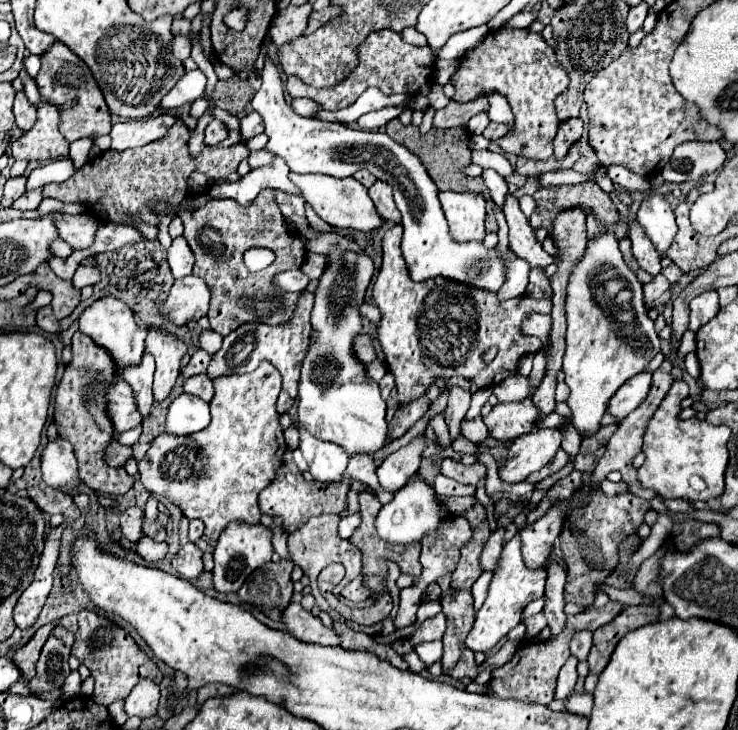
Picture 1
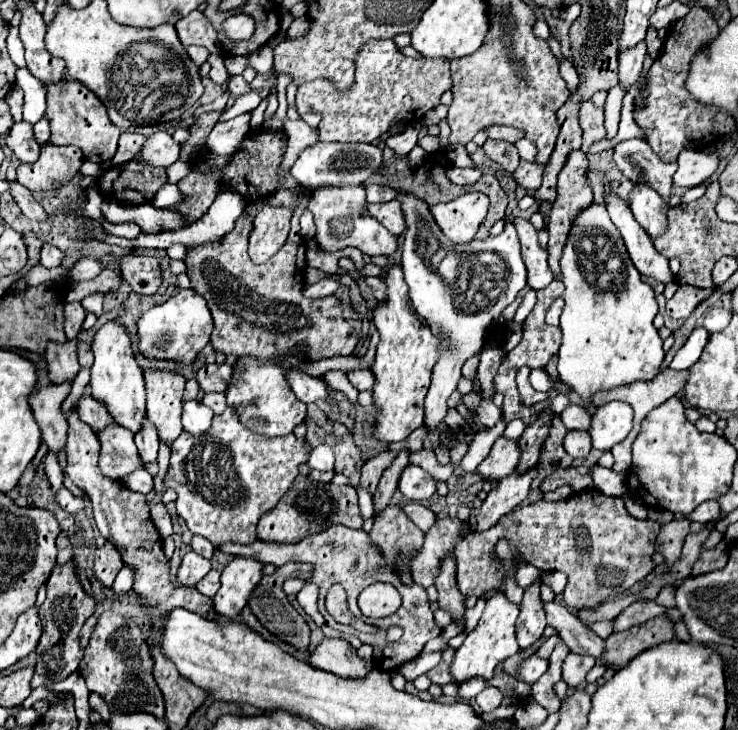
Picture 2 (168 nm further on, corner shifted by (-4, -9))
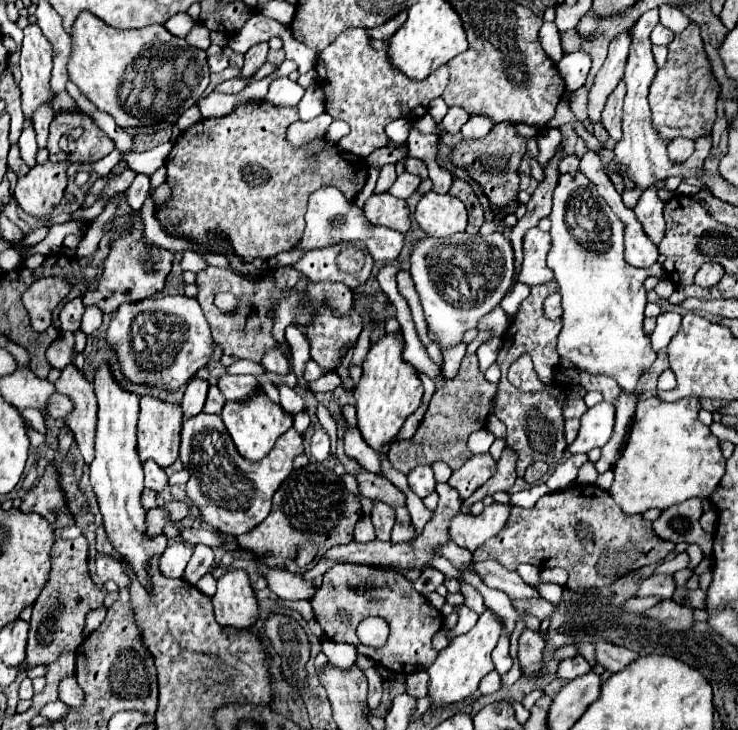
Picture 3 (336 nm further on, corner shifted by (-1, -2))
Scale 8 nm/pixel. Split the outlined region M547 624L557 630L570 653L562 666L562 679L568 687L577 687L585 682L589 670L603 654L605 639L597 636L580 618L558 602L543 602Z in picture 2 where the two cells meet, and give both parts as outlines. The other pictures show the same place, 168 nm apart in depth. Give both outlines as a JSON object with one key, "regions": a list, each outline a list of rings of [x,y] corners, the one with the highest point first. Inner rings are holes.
{"regions":[[[[543,602],[547,624],[557,630],[558,636],[562,638],[570,652],[580,655],[593,656],[599,660],[603,654],[605,639],[597,636],[580,618],[568,608],[558,602]]],[[[570,652],[566,655],[562,666],[562,679],[568,687],[577,687],[585,682],[589,670],[598,662],[589,655],[580,655]]]]}

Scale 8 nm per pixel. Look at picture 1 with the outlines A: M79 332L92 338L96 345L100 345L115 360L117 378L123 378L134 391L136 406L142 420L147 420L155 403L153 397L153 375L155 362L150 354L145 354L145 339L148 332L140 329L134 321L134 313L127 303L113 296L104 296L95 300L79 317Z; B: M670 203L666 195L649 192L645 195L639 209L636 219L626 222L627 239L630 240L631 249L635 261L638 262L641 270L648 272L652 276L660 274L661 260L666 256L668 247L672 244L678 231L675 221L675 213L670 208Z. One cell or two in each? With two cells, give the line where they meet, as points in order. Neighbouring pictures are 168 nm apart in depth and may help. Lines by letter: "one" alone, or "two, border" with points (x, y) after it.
A: two, border (144, 354), (140, 357), (140, 361), (137, 364), (129, 365), (122, 372), (122, 376)
B: two, border (636, 218), (653, 246), (662, 256)

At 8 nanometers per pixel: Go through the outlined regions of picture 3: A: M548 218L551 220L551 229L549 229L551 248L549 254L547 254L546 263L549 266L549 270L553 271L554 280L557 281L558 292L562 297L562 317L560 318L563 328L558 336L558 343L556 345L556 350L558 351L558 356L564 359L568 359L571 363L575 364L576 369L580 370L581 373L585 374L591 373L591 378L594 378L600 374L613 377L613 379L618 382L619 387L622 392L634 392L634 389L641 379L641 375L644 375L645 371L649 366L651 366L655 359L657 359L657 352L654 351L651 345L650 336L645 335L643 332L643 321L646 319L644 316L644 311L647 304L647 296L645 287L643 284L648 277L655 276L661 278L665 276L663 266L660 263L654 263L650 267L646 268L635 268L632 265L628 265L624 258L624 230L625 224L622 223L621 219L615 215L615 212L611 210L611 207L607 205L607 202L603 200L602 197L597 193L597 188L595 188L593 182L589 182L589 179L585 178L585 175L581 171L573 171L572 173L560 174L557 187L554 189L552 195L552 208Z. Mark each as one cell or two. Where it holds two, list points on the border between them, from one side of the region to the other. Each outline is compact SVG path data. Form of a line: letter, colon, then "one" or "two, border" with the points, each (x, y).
A: one

